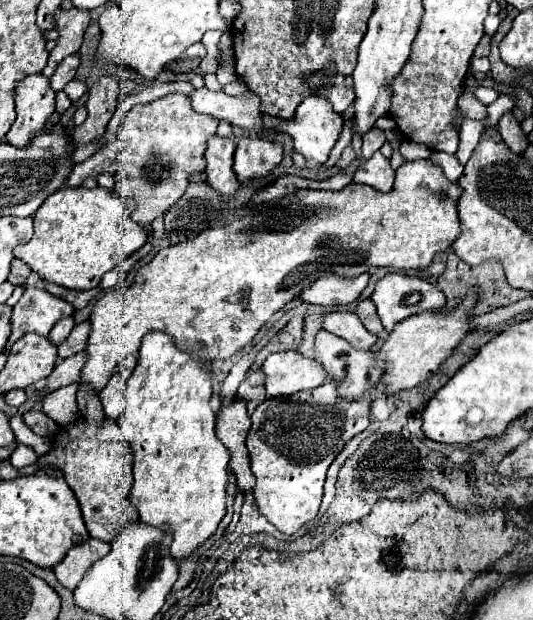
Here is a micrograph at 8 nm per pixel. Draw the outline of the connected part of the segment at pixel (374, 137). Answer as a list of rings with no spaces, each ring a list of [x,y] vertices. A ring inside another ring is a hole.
[[[372,128],[370,134],[364,134],[362,138],[362,152],[364,152],[364,160],[368,160],[374,152],[378,152],[382,148],[382,144],[386,142],[386,136],[382,130]]]

